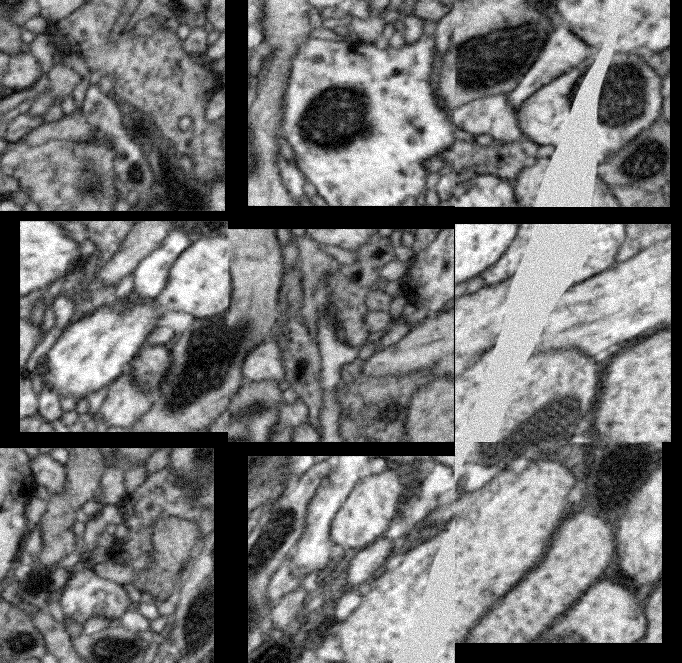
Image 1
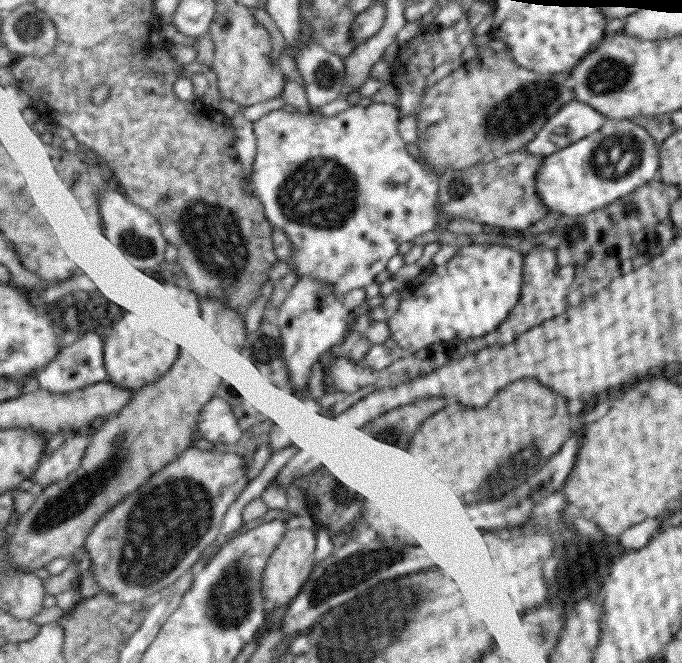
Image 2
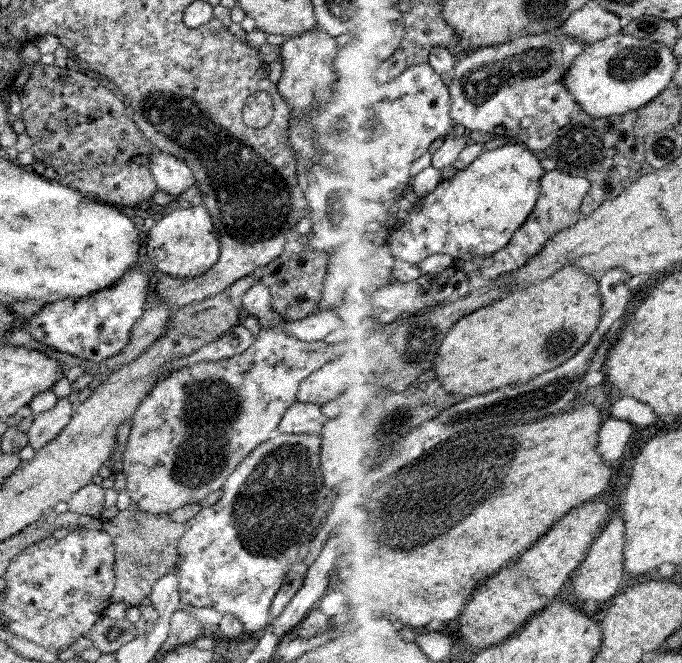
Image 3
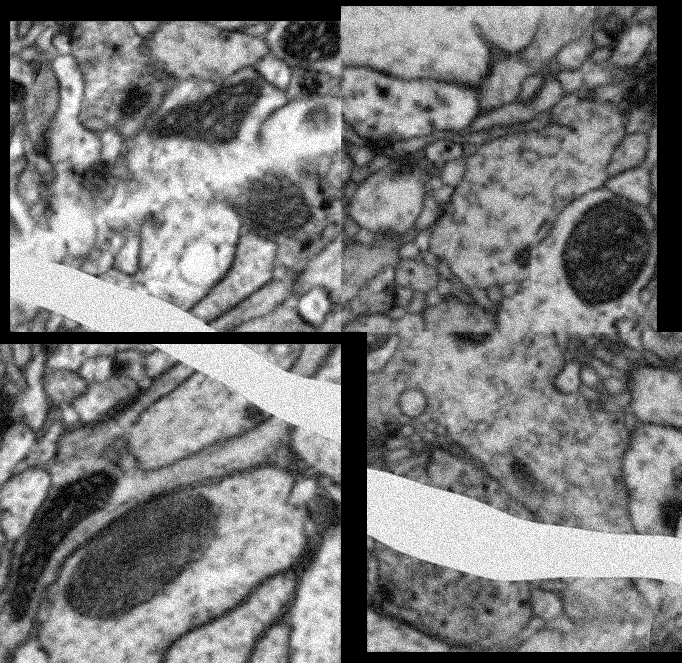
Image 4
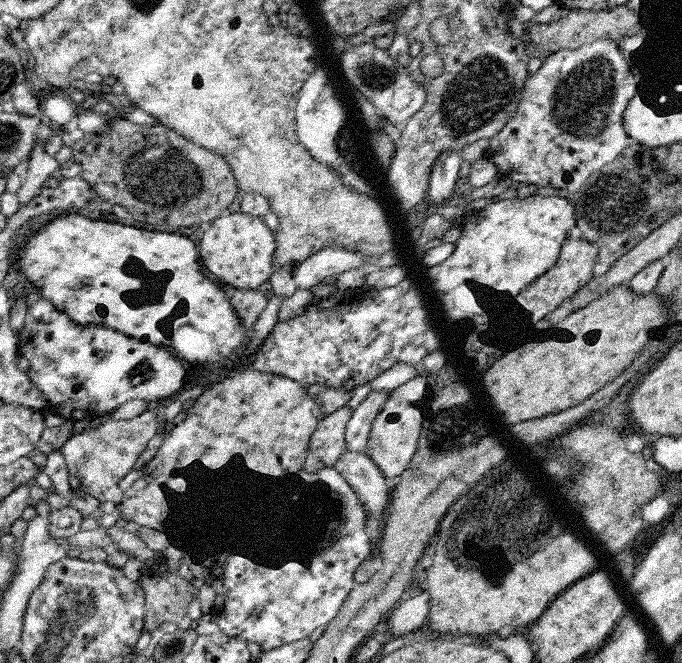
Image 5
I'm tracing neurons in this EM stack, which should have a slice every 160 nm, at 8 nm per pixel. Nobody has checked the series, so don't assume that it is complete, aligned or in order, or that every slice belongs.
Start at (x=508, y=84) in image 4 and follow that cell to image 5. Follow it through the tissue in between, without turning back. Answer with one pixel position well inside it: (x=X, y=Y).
(x=249, y=304)

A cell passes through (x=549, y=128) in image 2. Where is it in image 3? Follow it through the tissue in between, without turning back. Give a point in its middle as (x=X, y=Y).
(x=591, y=24)

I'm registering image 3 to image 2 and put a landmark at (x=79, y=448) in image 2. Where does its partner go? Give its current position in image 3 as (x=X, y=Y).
(x=130, y=348)

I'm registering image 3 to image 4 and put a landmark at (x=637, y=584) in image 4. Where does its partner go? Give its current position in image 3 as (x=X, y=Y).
(x=288, y=164)

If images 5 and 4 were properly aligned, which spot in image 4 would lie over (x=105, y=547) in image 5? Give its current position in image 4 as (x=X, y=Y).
(x=395, y=295)

